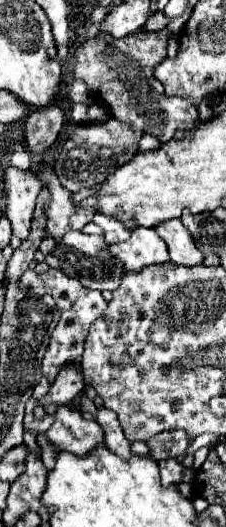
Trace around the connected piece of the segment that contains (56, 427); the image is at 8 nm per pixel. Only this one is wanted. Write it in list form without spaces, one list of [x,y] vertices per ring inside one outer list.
[[[57,405],[47,437],[63,451],[85,455],[95,443],[103,441],[103,431],[95,421],[85,421],[81,413],[73,411],[69,405]]]

